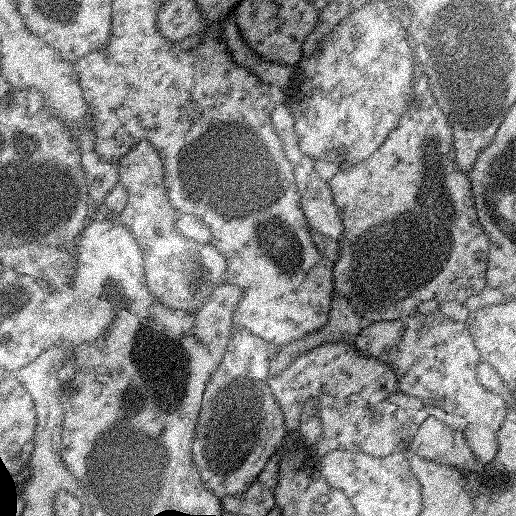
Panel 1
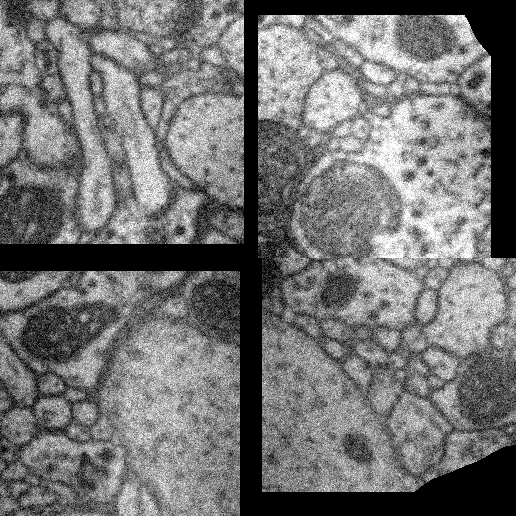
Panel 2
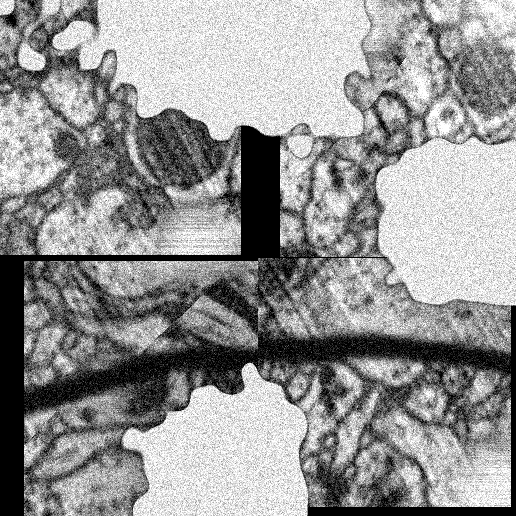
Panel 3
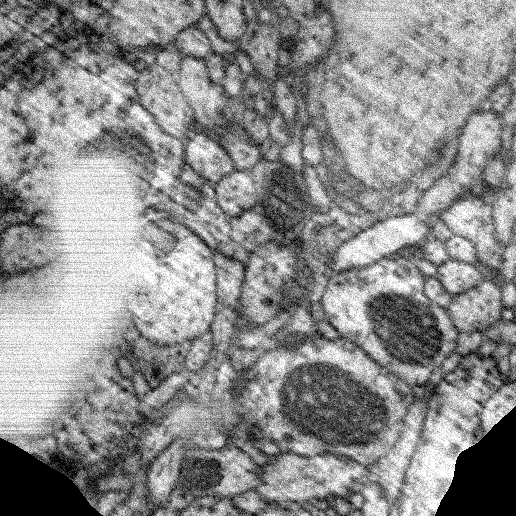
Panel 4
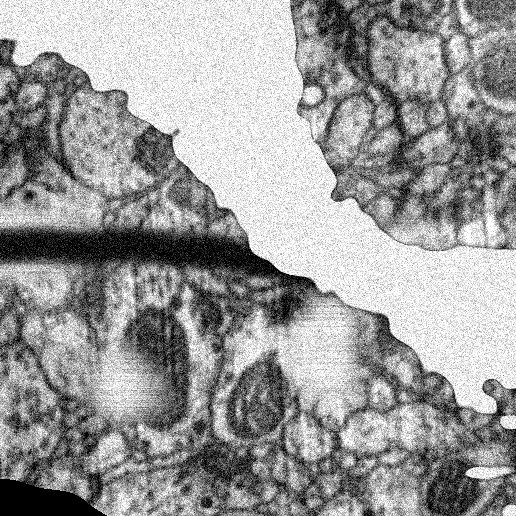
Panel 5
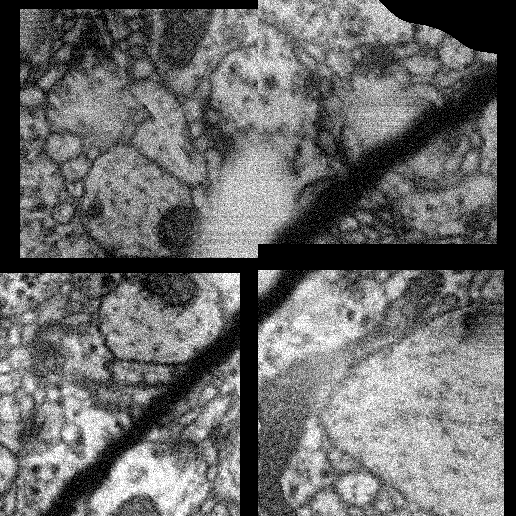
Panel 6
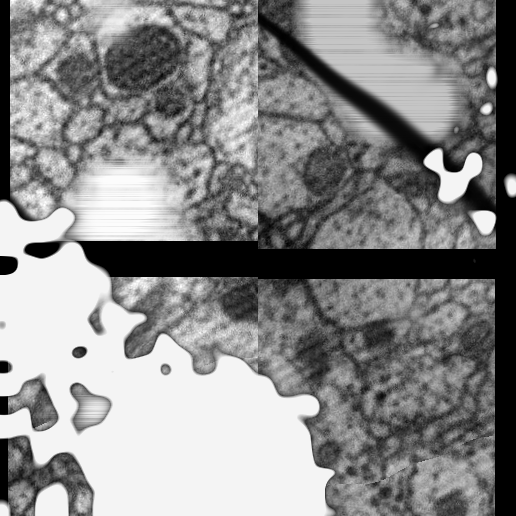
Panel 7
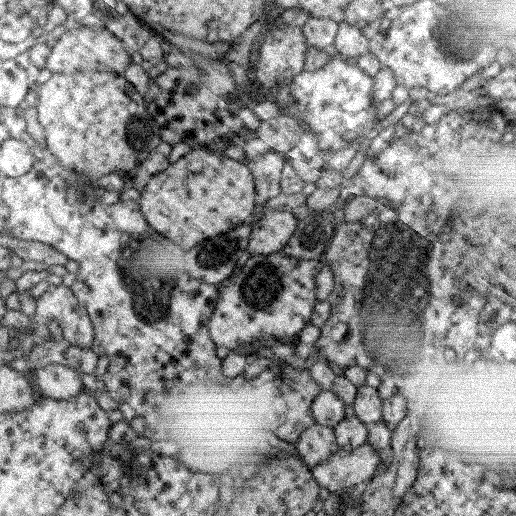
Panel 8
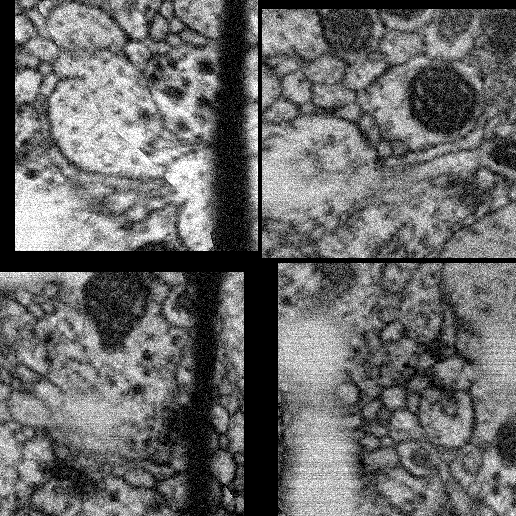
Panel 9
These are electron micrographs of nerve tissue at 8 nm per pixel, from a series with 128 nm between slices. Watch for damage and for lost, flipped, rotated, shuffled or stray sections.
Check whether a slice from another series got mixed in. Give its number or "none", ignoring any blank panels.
1

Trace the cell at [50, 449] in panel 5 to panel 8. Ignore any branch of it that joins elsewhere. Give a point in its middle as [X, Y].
[35, 456]

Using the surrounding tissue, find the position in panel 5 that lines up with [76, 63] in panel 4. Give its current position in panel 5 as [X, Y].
[339, 34]

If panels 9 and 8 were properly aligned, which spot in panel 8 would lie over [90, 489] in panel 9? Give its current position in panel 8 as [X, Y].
[132, 459]

